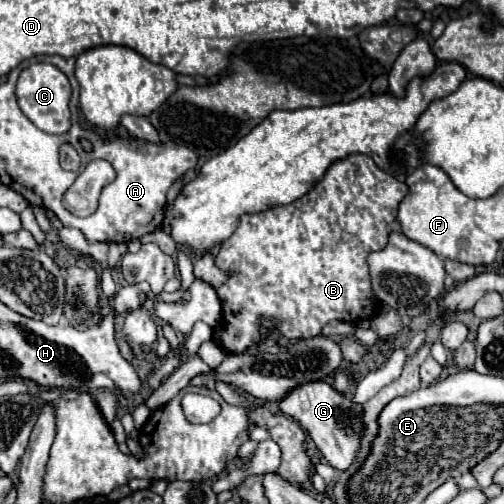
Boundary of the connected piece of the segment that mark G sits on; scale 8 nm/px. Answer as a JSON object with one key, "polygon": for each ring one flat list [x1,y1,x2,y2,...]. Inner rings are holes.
{"polygon":[[309,381,305,385,297,385,297,389,291,389,279,401,279,411,295,419,301,425,301,429,309,433,309,437,315,441,329,465,333,465,339,471,351,465,353,455,359,447,359,433,363,429,361,405,353,405,351,395,339,395,331,389,331,385,323,381]]}

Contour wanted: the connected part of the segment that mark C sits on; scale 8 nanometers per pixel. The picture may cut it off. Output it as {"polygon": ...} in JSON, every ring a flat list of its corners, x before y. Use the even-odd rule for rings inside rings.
{"polygon":[[33,63,31,67,23,69,17,81,17,101,23,113,45,133,61,135,71,129,71,111,69,111,69,99,71,99,71,85,67,75,57,69,51,63]]}

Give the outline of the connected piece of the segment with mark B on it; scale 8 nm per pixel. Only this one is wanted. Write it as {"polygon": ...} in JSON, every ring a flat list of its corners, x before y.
{"polygon":[[349,155,335,161,325,177,305,197,289,205,275,205,261,213,247,213,241,217,235,233,221,245,215,263,221,269,233,269,237,275,229,277,225,285,217,289,223,305,223,319,215,327,215,339,229,353,243,353,251,349,259,339,259,315,265,319,281,319,277,331,289,339,309,339,321,333,321,327,333,319,357,323,375,315,375,299,371,293,371,281,365,257,371,251,379,251,387,243,391,231,399,231,397,207,407,195,407,185,375,167,367,155]]}

